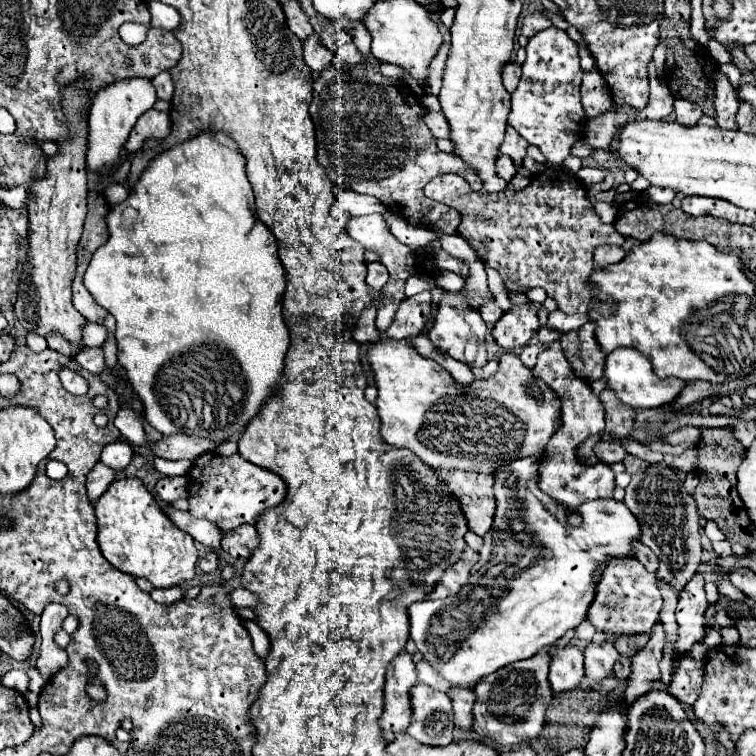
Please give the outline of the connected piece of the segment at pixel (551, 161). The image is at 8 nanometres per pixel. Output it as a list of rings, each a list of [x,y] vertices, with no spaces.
[[[550,26],[530,38],[522,64],[522,80],[512,94],[508,124],[514,126],[528,144],[540,148],[546,156],[546,168],[550,170],[562,168],[564,158],[570,154],[570,146],[574,140],[582,138],[586,122],[586,114],[580,106],[582,74],[578,44],[564,30]]]

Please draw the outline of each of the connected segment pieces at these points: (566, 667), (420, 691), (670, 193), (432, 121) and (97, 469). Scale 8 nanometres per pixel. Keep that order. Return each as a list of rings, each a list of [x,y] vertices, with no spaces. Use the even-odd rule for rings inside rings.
[[[568,644],[564,650],[552,652],[548,678],[554,694],[574,690],[582,680],[582,676],[584,676],[584,656],[574,644]]]
[[[416,684],[410,690],[410,698],[414,716],[408,734],[428,746],[448,746],[454,730],[450,696],[436,692],[426,684]]]
[[[650,186],[650,188],[646,190],[646,196],[648,196],[652,202],[656,202],[656,204],[666,204],[666,202],[672,202],[672,198],[676,196],[676,192],[674,192],[674,190],[660,190],[660,188],[656,188],[656,186]]]
[[[426,112],[424,120],[426,120],[428,128],[432,130],[432,134],[438,140],[442,140],[440,148],[444,148],[444,150],[448,148],[448,152],[450,152],[450,148],[454,148],[454,146],[452,146],[452,140],[450,140],[450,126],[448,126],[448,120],[444,118],[444,114],[440,114],[440,112]]]
[[[96,464],[90,472],[88,472],[88,478],[86,478],[86,488],[88,488],[88,498],[90,502],[96,502],[104,492],[106,488],[112,484],[114,480],[114,470],[110,470],[108,466],[104,464]]]

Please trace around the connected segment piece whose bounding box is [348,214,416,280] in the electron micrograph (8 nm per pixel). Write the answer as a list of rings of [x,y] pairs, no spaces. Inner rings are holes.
[[[380,214],[352,218],[348,224],[348,234],[366,250],[380,256],[380,262],[388,268],[392,280],[408,280],[416,272],[412,250],[394,238]]]

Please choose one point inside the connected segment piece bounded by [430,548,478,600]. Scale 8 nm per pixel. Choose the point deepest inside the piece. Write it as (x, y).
(456, 576)

